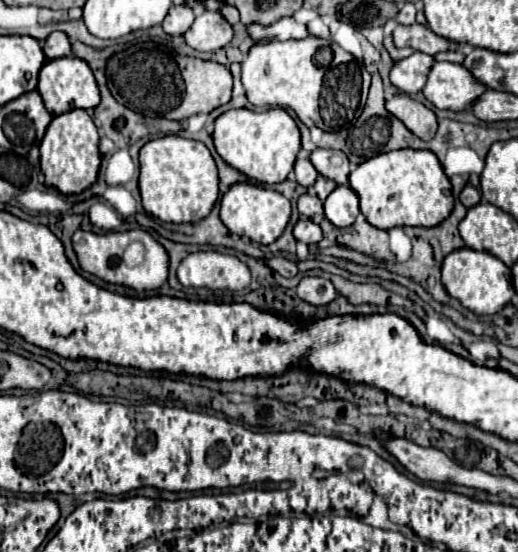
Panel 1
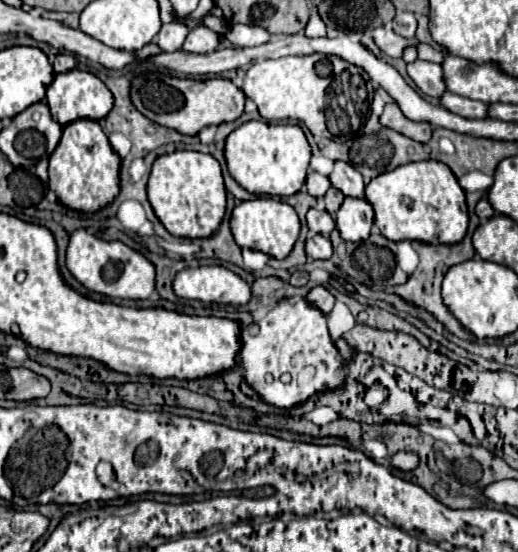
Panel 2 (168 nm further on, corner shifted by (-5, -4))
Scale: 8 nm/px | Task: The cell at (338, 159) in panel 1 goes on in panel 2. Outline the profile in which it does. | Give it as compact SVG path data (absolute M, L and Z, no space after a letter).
M343 161L335 163L333 173L329 175L333 187L337 187L343 195L347 197L363 197L365 193L365 183L359 171L355 171L353 165L347 165Z

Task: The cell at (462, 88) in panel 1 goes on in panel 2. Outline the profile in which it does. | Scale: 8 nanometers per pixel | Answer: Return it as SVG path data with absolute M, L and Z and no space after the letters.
M415 59L413 63L407 63L407 75L415 81L415 85L431 97L439 97L439 93L445 93L443 85L443 71L437 63Z

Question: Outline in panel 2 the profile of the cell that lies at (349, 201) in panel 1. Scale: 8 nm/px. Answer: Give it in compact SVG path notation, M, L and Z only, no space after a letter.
M345 197L339 213L335 215L335 223L341 237L351 243L367 241L373 221L375 221L375 213L367 199Z

